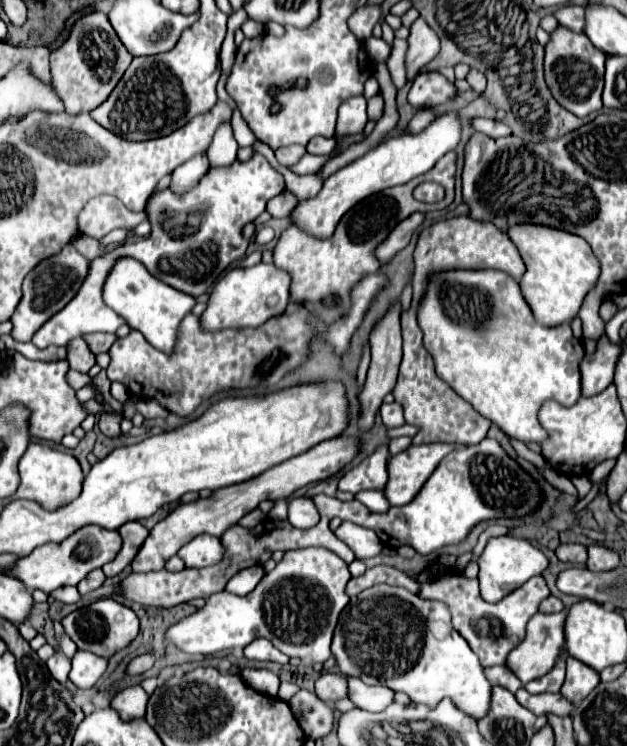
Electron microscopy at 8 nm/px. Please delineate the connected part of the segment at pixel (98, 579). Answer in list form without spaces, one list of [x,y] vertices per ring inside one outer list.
[[[97,568],[97,570],[89,572],[89,576],[87,576],[83,582],[79,582],[77,588],[79,588],[81,596],[86,596],[91,590],[97,590],[103,582],[105,582],[105,574],[103,574],[101,568]]]

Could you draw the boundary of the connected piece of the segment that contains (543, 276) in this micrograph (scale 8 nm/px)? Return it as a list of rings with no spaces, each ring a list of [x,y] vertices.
[[[533,224],[513,226],[509,230],[509,238],[519,248],[527,266],[527,274],[519,284],[535,320],[543,326],[569,324],[579,314],[585,296],[595,288],[601,274],[599,260],[595,258],[591,246],[581,236]]]

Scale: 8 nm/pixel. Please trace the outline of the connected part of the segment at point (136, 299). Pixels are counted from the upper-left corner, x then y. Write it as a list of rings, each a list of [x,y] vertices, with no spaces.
[[[121,258],[119,262],[115,262],[103,288],[103,300],[109,308],[121,314],[133,330],[139,330],[151,346],[155,346],[165,354],[175,352],[175,344],[179,338],[179,324],[197,304],[193,296],[183,294],[163,284],[161,280],[153,278],[145,270],[145,266],[133,258]]]

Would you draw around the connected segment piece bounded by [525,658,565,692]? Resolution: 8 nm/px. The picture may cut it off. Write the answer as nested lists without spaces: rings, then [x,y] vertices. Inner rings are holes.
[[[561,658],[549,674],[525,684],[525,690],[529,690],[529,692],[559,692],[563,682],[565,682],[565,660]]]

